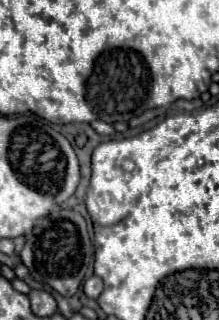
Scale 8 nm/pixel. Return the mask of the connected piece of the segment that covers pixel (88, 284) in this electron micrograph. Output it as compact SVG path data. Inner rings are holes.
M90 276L86 282L84 282L84 292L88 298L98 298L100 292L102 292L102 278L100 276Z

